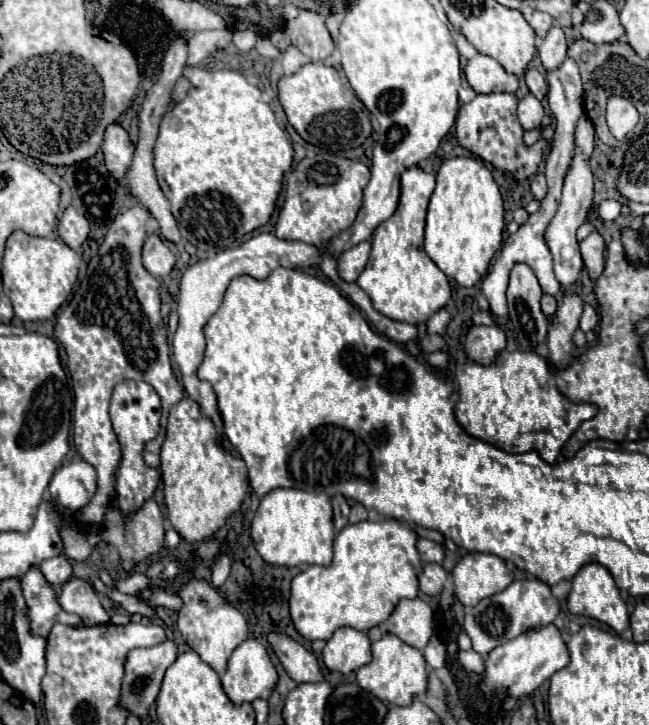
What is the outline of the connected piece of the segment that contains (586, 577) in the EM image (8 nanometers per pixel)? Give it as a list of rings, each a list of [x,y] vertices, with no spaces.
[[[589,563],[589,565],[581,567],[581,571],[573,577],[573,587],[567,597],[567,607],[573,615],[597,619],[597,621],[609,625],[615,633],[623,633],[629,627],[629,613],[619,595],[619,589],[617,589],[611,573],[597,563]]]

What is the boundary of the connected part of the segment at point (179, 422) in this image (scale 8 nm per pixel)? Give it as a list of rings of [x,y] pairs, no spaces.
[[[183,397],[169,413],[167,437],[165,437],[165,443],[161,445],[161,477],[163,477],[163,491],[165,491],[169,521],[173,529],[189,543],[197,543],[213,537],[225,525],[227,517],[241,507],[249,485],[247,467],[243,459],[229,455],[221,447],[221,435],[217,427],[207,417],[201,415],[199,405],[189,397]]]

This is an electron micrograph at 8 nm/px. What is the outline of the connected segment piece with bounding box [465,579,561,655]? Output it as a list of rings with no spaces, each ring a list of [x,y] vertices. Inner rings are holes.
[[[521,579],[513,581],[505,591],[491,595],[487,599],[481,599],[475,607],[467,609],[465,615],[465,631],[471,637],[473,649],[481,655],[487,655],[497,645],[503,645],[523,631],[531,627],[541,627],[553,623],[553,619],[559,615],[561,605],[557,597],[551,593],[551,587],[539,579]]]

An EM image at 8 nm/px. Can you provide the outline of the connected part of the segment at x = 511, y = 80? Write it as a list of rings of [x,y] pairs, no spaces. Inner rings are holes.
[[[477,55],[473,57],[467,67],[465,75],[469,85],[477,93],[497,93],[497,91],[517,91],[517,77],[509,75],[495,59],[487,55]]]

